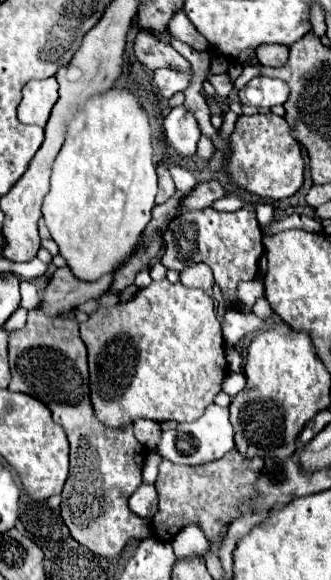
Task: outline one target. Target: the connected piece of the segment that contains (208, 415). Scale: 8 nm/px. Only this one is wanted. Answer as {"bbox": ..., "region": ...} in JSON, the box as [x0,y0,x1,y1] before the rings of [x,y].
{"bbox":[156,404,234,466],"region":[[[210,404],[198,420],[194,420],[190,424],[180,424],[174,430],[166,430],[162,434],[160,444],[156,446],[156,452],[162,454],[166,460],[170,460],[174,464],[184,464],[184,466],[200,466],[200,464],[218,460],[234,448],[232,424],[230,424],[228,416],[230,416],[228,408],[220,408],[216,404]]]}

